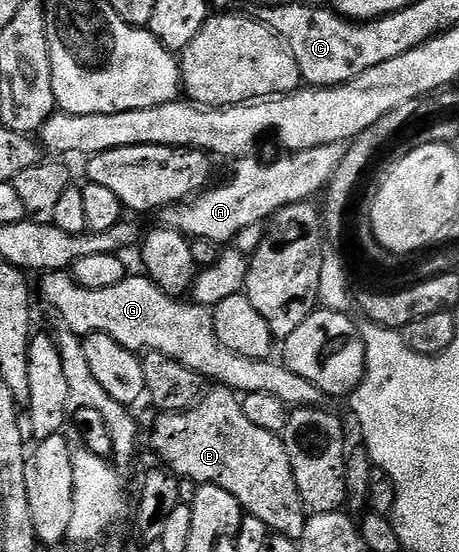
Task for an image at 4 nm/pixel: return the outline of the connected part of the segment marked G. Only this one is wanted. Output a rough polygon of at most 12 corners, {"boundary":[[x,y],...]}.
{"boundary":[[49,271],[40,295],[78,336],[166,353],[205,380],[292,409],[326,396],[271,358],[242,357],[212,312],[147,274],[86,289]]}

